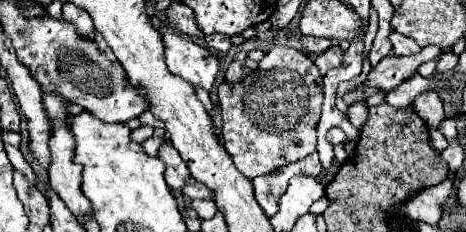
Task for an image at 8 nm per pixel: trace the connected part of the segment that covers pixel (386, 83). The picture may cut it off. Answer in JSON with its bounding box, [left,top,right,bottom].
[361,46,441,90]

